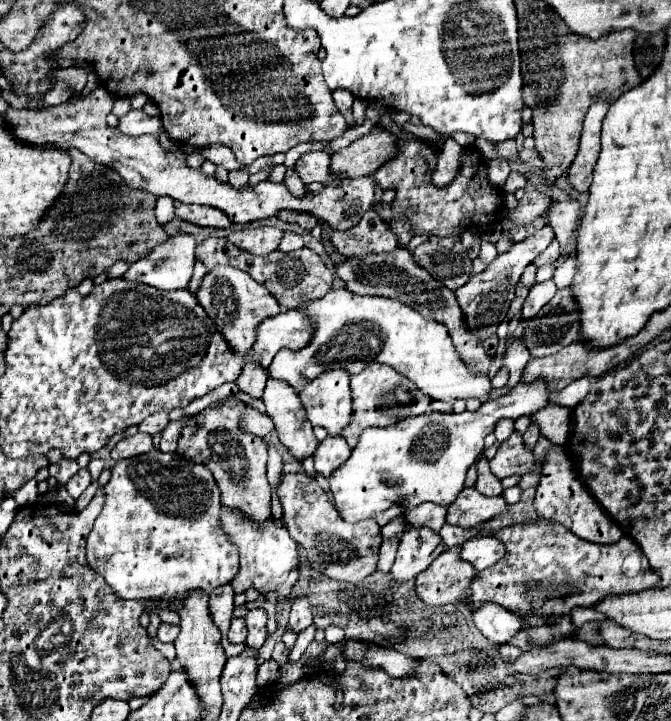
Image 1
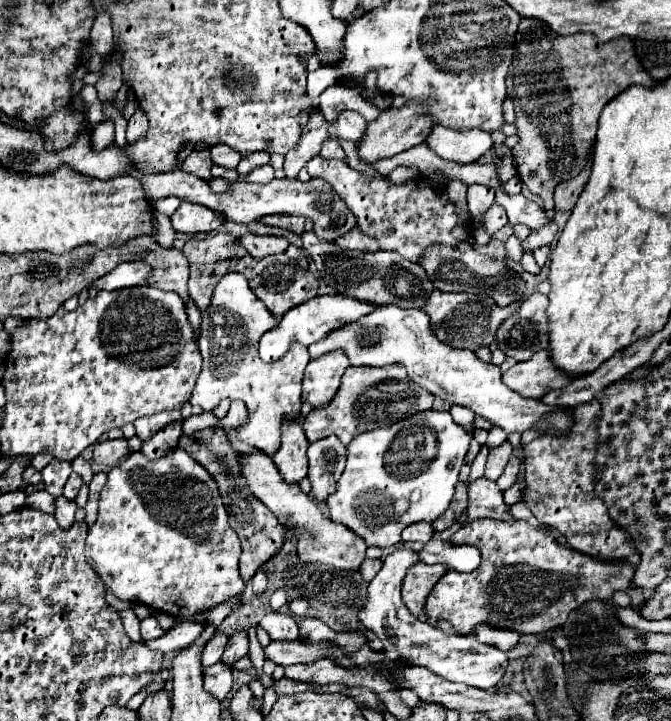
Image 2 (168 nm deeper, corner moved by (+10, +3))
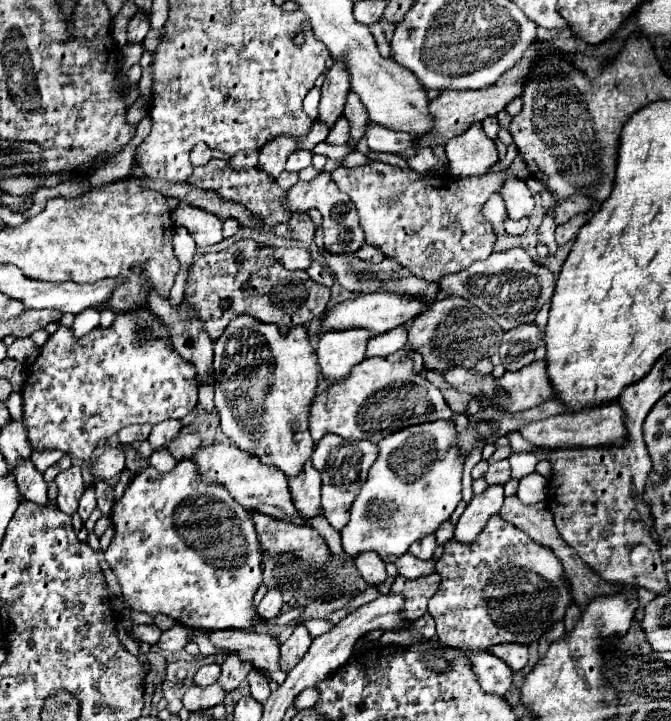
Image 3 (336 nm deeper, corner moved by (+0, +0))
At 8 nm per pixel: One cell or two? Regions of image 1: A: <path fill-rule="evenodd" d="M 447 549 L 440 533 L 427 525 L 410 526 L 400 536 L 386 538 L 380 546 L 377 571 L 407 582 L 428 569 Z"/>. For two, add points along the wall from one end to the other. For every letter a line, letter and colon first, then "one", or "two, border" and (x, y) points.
A: two, border (399, 537), (395, 555), (389, 573)

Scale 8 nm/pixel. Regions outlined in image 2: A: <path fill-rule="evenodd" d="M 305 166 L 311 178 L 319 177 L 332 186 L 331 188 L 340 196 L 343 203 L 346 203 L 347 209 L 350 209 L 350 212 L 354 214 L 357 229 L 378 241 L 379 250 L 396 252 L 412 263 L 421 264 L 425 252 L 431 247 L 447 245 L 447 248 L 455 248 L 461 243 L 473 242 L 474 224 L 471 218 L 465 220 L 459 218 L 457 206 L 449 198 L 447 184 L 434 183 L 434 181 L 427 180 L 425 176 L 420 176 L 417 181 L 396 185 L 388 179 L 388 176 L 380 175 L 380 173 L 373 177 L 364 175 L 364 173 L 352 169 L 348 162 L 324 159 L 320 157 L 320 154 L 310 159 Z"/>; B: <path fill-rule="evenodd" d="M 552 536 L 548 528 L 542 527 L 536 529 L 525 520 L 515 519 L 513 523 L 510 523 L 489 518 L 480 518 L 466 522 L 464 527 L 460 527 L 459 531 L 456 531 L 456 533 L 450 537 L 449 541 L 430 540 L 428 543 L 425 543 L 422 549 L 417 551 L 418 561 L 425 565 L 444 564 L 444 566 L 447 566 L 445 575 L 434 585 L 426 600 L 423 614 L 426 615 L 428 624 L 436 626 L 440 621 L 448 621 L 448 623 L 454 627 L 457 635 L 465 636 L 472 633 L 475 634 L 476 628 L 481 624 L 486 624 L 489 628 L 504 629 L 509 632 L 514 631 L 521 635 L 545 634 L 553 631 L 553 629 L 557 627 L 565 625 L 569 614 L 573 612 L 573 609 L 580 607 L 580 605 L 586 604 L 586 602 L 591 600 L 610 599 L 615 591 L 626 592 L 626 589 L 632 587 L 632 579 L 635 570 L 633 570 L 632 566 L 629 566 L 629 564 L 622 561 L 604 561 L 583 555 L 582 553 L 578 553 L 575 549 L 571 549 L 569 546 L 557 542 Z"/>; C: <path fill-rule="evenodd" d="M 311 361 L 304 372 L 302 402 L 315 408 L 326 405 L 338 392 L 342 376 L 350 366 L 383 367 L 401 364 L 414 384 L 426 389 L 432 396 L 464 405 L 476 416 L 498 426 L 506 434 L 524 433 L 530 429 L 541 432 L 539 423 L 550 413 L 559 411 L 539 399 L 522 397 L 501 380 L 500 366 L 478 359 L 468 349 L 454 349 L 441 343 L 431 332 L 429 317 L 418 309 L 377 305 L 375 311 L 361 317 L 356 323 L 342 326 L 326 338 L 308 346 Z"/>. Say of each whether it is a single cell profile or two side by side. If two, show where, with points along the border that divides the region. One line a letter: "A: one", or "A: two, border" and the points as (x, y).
A: one
B: two, border (448, 542), (454, 545), (473, 545), (479, 553), (480, 562), (470, 572), (447, 568)
C: two, border (311, 359), (329, 350), (340, 348), (345, 353), (350, 365)

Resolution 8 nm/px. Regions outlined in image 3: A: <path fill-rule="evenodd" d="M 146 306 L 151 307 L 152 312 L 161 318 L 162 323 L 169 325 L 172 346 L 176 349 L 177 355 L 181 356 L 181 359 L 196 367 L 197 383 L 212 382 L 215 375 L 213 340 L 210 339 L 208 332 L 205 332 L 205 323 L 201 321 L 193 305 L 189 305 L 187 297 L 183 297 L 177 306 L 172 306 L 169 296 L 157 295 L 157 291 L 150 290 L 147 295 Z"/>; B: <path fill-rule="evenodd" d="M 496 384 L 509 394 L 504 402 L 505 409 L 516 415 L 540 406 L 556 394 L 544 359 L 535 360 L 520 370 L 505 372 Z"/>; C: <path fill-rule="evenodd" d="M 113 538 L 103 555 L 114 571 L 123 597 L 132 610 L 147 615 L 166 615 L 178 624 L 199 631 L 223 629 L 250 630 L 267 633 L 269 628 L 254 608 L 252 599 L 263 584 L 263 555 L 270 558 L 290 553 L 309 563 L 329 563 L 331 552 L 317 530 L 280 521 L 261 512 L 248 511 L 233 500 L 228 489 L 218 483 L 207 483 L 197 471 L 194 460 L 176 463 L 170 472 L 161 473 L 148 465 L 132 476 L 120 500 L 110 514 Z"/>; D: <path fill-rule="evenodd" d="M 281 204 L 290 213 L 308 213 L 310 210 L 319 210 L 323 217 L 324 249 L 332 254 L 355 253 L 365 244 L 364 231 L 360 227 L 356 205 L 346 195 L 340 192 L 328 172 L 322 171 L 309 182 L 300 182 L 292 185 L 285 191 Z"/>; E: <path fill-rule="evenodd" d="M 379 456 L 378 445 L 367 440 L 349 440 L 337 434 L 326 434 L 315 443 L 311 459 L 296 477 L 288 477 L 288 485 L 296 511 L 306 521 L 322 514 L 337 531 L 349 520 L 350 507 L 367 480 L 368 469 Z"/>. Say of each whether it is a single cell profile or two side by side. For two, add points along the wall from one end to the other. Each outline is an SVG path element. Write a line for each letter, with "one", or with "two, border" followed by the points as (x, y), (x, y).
A: one
B: one
C: two, border (249, 511), (247, 513), (253, 523), (260, 549), (264, 553)
D: one
E: two, border (311, 459), (312, 465), (320, 474), (321, 513)

